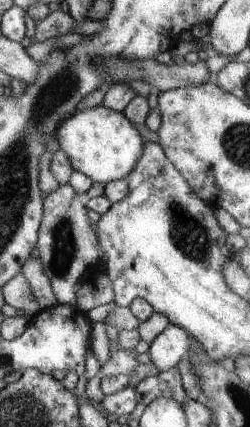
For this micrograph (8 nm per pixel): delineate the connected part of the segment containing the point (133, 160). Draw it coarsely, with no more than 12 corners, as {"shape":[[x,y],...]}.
{"shape":[[103,105],[57,128],[75,171],[125,180],[144,155],[127,116]]}

